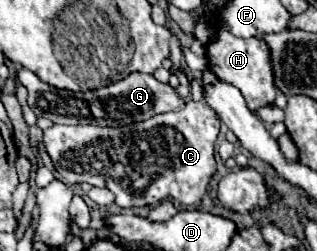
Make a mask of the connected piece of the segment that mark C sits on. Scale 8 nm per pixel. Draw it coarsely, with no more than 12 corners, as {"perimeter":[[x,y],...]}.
{"perimeter":[[201,100],[121,128],[53,124],[65,184],[133,208],[199,204],[217,168]]}

